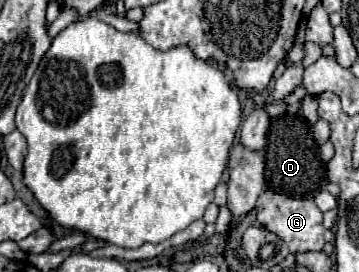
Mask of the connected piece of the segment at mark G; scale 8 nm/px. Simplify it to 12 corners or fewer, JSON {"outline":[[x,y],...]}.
{"outline":[[266,185],[258,223],[290,253],[322,251],[322,211],[312,197]]}

